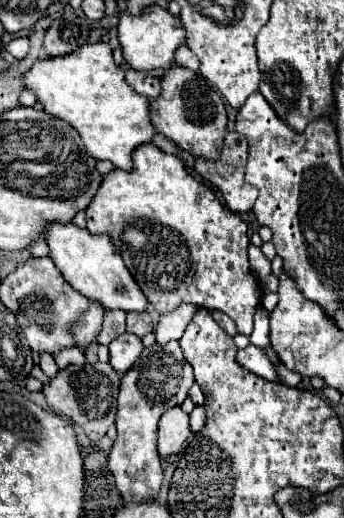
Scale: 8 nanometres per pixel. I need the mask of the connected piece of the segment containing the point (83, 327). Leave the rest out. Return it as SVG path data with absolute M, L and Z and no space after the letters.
M92 301L92 309L88 309L88 313L84 313L84 317L80 317L80 321L76 323L76 343L82 351L86 351L88 345L94 343L100 335L102 327L100 309L102 305L98 301Z

